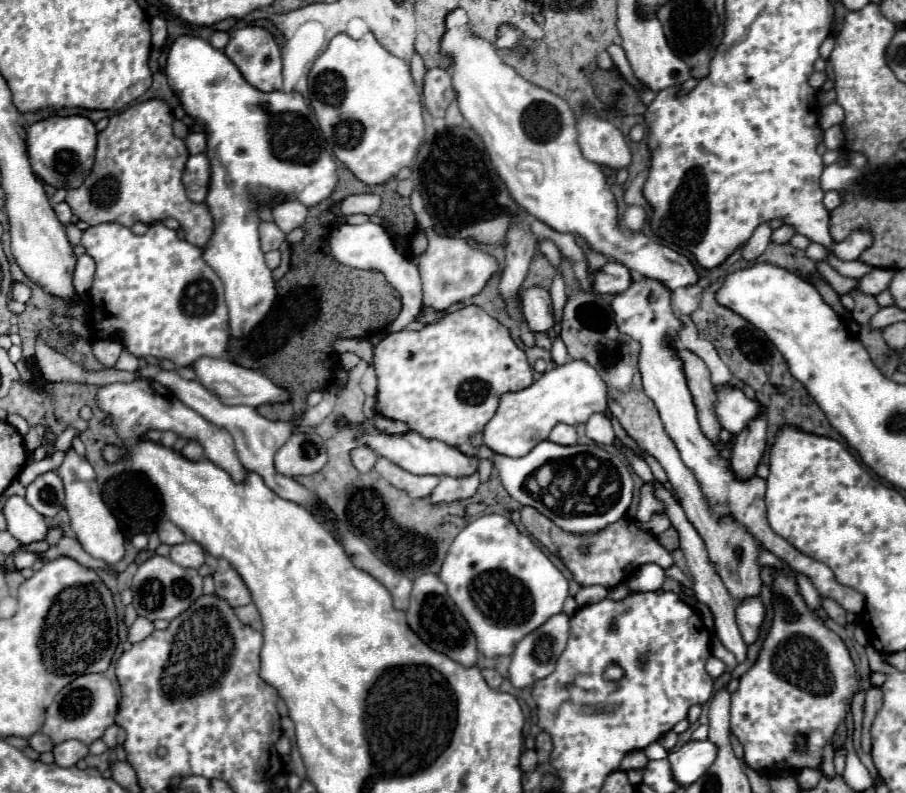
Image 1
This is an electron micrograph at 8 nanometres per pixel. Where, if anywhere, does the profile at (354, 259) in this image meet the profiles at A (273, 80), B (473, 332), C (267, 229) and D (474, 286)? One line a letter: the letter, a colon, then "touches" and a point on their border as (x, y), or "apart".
A: apart
B: touches (397, 330)
C: apart
D: touches (421, 286)

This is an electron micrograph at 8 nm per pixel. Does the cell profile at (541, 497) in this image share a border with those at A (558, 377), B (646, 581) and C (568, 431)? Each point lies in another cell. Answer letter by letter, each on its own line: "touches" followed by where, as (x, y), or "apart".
A: touches (513, 456)
B: apart
C: touches (561, 444)

